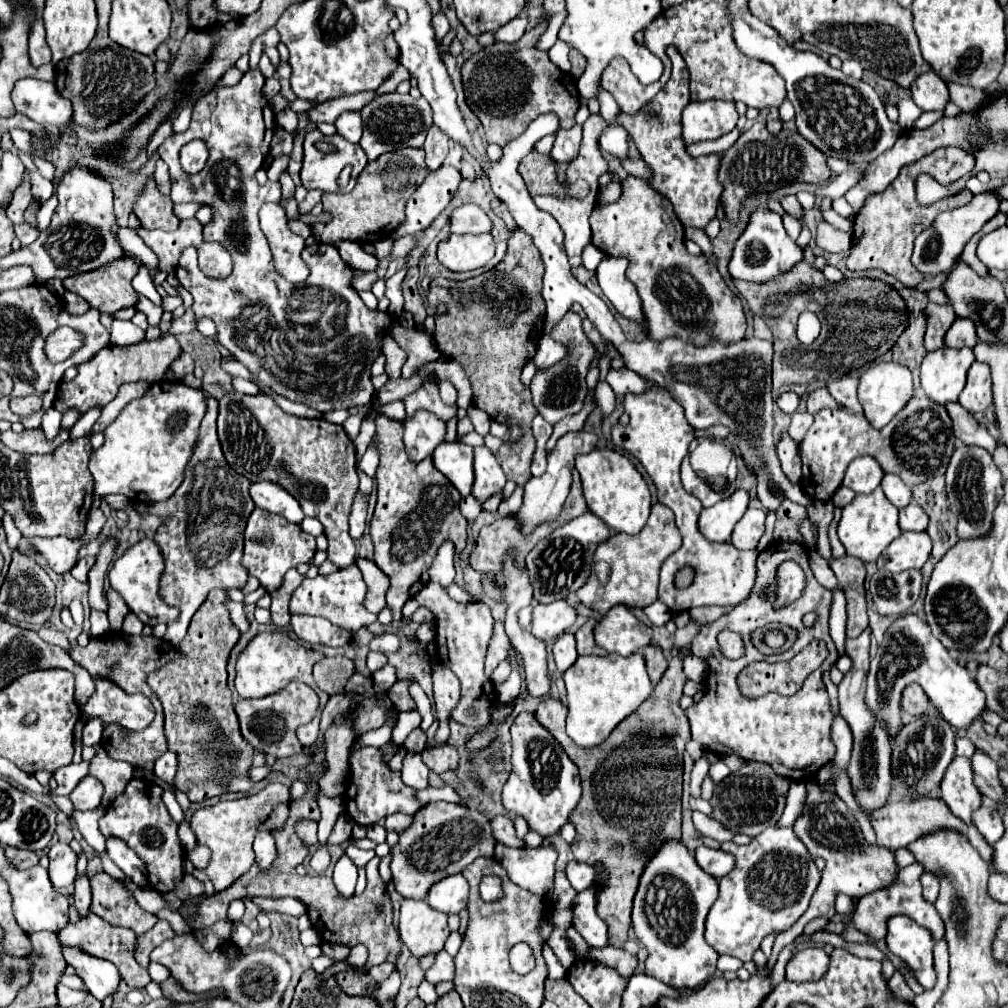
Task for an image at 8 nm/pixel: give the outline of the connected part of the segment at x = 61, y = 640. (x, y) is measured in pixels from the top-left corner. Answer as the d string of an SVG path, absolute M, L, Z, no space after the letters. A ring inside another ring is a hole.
M42 627L42 629L38 631L38 635L40 635L46 643L60 645L60 647L68 649L68 639L66 639L66 635L64 635L64 633L60 633L60 631L54 631L54 629L48 629L48 627Z

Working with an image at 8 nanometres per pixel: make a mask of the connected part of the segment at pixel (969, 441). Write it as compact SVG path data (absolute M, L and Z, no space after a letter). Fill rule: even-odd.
M948 403L946 405L950 417L952 417L952 423L954 423L954 433L956 437L964 443L964 445L980 445L984 447L986 451L994 453L996 447L998 447L998 441L994 441L990 437L990 433L986 431L986 427L982 427L970 411L966 411L960 403Z

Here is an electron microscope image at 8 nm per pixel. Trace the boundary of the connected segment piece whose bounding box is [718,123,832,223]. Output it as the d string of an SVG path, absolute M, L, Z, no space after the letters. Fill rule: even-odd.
M754 123L748 131L744 131L738 141L722 153L722 161L718 167L718 181L722 183L722 207L724 215L730 223L740 219L740 205L746 197L758 193L774 193L780 187L792 183L826 183L832 177L832 171L826 163L826 155L816 149L810 141L806 141L798 131L782 129L772 135L764 123Z

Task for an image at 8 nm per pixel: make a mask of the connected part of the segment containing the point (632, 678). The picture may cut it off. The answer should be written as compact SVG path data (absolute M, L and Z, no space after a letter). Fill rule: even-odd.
M608 653L604 657L578 657L576 663L564 673L564 683L568 703L566 732L580 747L600 745L612 733L612 729L632 711L636 711L638 705L654 691L642 653L632 653L628 657L618 653Z

